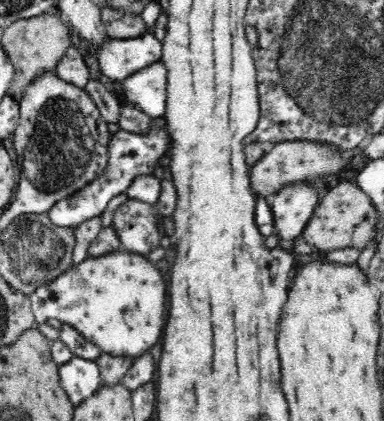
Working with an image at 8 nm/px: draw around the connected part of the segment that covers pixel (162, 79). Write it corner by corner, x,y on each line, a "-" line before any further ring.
155,62
122,82
127,100
152,119
162,118
166,109
166,72
162,62

